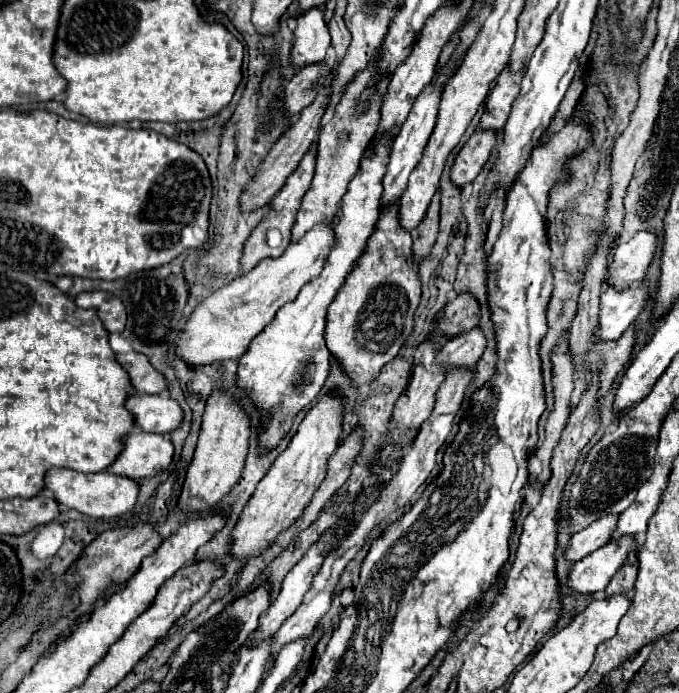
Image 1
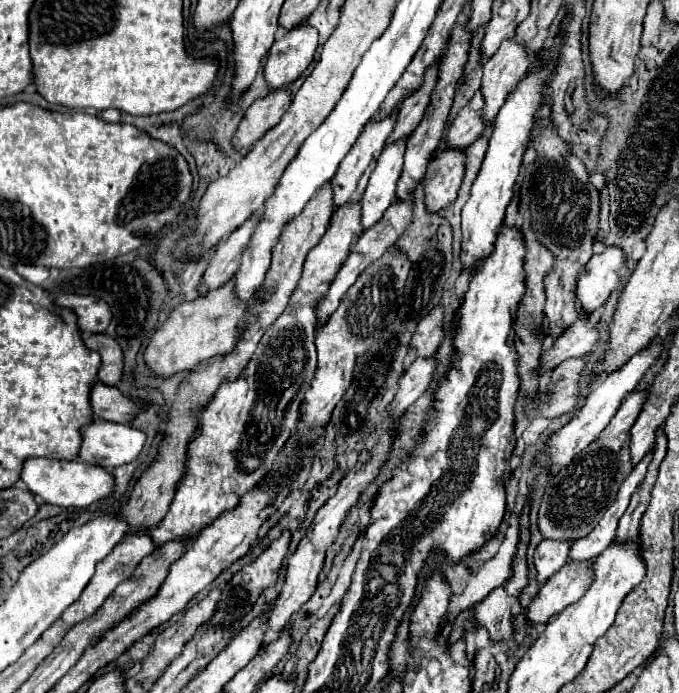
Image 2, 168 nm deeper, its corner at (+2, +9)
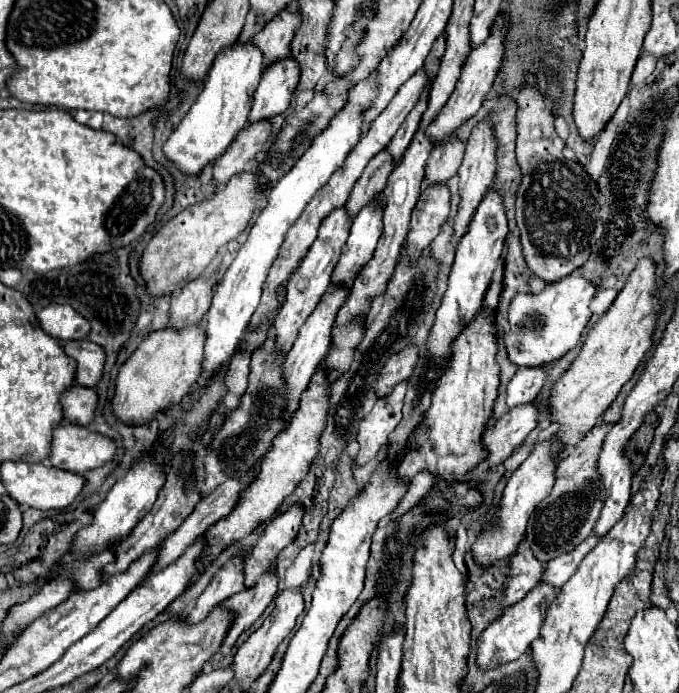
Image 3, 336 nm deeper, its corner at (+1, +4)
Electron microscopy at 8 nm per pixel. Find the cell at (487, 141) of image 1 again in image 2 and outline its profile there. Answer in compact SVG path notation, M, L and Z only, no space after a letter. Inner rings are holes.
M444 149L430 163L426 173L426 205L430 211L440 211L456 199L466 171L466 153Z

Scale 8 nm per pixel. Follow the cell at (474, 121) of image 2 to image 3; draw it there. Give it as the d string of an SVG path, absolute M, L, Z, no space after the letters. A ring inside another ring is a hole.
M455 136L445 138L429 156L425 164L425 186L441 184L453 178L461 166L465 144Z

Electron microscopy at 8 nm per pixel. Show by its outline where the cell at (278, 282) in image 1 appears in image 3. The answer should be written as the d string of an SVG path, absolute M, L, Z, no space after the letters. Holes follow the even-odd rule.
M191 326L181 332L167 328L145 338L117 372L115 392L111 398L115 418L129 426L143 426L155 416L165 414L173 404L181 402L195 380L199 380L203 344L205 332L201 326Z

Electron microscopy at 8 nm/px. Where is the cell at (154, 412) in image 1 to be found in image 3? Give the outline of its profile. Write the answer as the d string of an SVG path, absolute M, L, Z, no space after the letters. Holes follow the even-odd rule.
M73 384L69 390L63 392L59 402L63 406L63 418L67 422L89 426L93 420L95 404L97 404L97 392L93 388Z

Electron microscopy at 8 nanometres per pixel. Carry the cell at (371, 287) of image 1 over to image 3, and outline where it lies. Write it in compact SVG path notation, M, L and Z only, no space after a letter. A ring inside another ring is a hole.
M319 368L313 376L307 392L301 396L301 408L293 414L291 426L285 428L277 440L273 440L271 450L265 454L261 462L261 470L253 484L241 492L241 500L237 502L237 508L217 524L213 524L207 530L207 558L215 558L221 550L225 550L233 540L249 536L265 518L273 518L277 508L283 504L283 500L295 490L297 482L305 478L309 472L309 466L313 458L319 452L319 436L325 428L325 416L329 408L329 386L325 384L325 368Z

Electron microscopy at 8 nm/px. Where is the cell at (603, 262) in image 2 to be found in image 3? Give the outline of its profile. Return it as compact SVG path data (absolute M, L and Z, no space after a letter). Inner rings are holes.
M569 274L563 280L547 284L539 294L517 294L509 304L509 330L503 332L503 342L509 360L519 366L507 386L507 408L533 402L539 394L547 364L563 358L571 348L579 344L581 332L591 318L589 302L595 296L595 286L577 274ZM539 366L539 368L531 368Z

